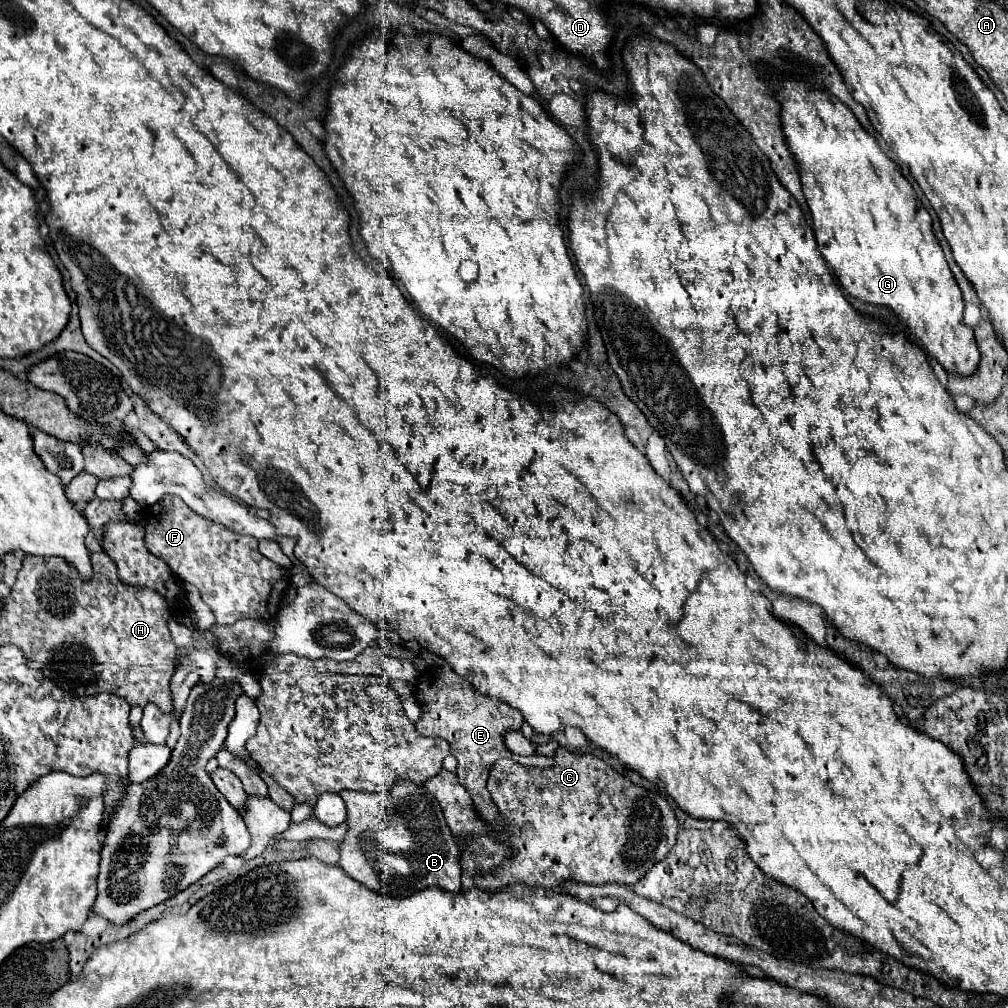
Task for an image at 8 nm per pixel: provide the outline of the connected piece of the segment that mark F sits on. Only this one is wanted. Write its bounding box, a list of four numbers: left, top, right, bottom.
[144,495,290,625]

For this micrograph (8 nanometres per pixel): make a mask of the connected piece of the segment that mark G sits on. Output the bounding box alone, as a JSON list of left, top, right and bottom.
[770,75,980,377]

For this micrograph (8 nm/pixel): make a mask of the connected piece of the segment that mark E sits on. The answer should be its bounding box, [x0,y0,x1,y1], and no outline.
[414,663,552,825]

